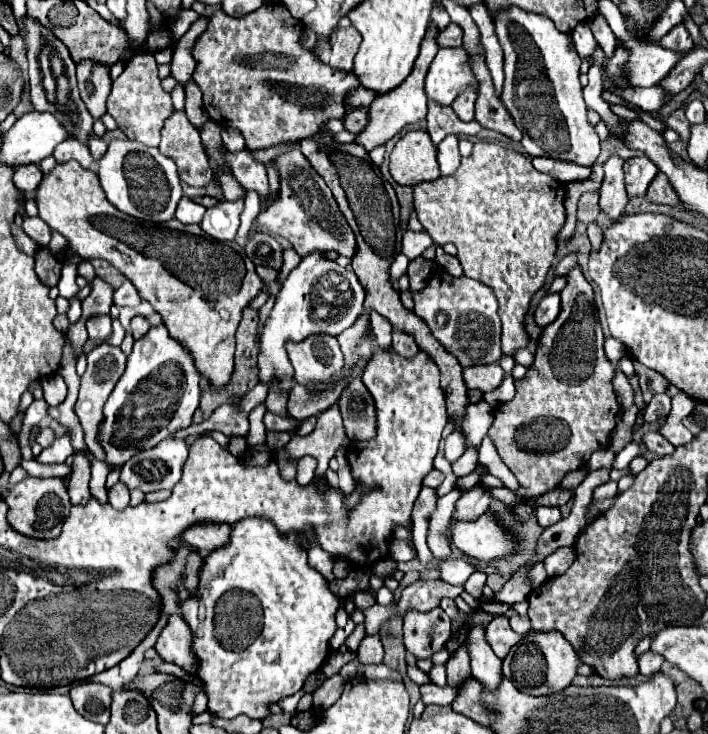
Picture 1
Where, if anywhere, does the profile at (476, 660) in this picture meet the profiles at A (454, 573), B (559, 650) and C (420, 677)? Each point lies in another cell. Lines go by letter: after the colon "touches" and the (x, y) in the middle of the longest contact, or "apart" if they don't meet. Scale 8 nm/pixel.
A: apart
B: touches (502, 668)
C: apart

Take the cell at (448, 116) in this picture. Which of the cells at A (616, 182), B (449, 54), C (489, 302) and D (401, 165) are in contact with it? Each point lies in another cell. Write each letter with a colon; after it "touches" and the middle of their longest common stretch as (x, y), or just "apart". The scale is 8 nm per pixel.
A: apart
B: touches (438, 103)
C: apart
D: touches (431, 139)

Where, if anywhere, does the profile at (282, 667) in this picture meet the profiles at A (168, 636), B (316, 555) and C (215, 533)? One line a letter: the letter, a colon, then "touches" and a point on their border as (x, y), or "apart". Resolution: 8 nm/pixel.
A: touches (192, 644)
B: touches (316, 569)
C: touches (225, 544)

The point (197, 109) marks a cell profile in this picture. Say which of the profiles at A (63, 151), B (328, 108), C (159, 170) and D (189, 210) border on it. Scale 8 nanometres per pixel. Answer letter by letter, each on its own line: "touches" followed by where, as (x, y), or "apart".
A: apart
B: touches (201, 97)
C: apart
D: apart

